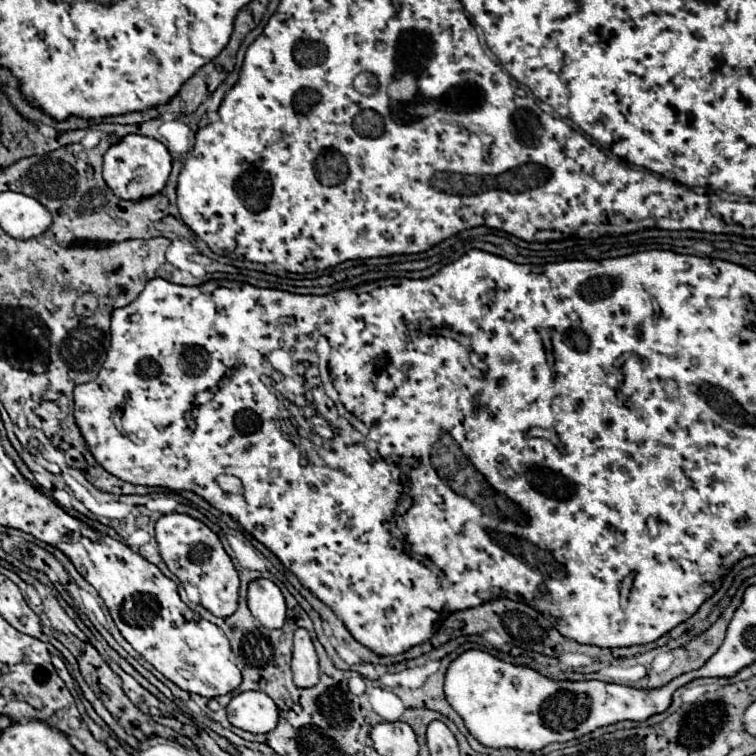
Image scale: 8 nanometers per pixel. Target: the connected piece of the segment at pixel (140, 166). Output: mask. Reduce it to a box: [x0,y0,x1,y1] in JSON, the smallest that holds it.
[103,134,171,202]

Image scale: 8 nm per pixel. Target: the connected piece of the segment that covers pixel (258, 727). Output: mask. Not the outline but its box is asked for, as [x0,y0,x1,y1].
[227,690,279,734]

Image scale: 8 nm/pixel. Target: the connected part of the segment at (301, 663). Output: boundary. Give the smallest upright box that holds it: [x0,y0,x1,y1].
[291,628,319,688]

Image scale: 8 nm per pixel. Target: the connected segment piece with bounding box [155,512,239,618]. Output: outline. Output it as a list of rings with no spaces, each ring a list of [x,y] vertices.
[[[171,512],[157,520],[155,536],[163,562],[179,580],[189,582],[199,590],[201,606],[205,606],[211,614],[221,618],[231,616],[237,610],[239,576],[215,532],[211,532],[203,522],[187,514]]]

